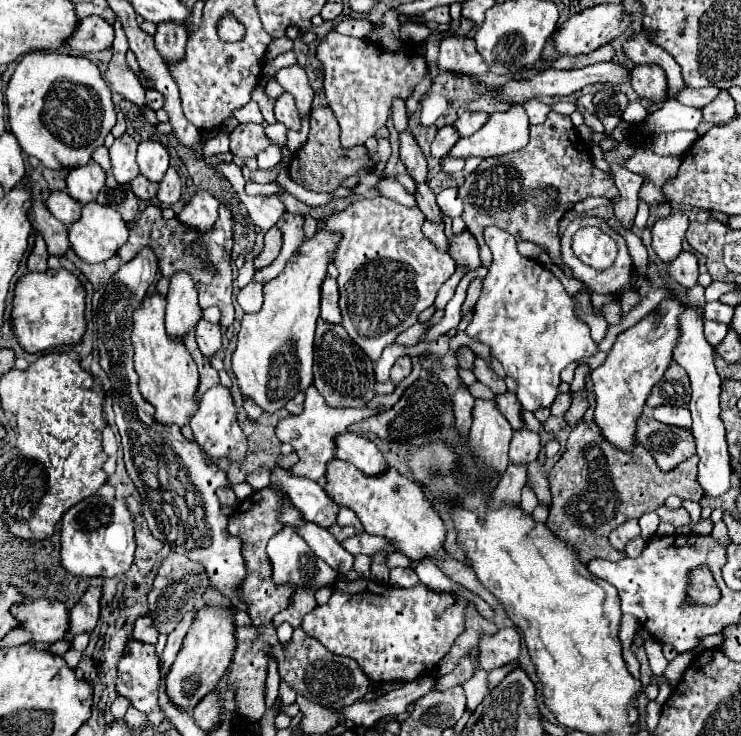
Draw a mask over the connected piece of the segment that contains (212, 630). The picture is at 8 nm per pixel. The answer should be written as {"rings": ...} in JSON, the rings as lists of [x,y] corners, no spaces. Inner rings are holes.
{"rings":[[[204,606],[200,614],[196,616],[196,622],[190,626],[184,644],[176,656],[176,662],[172,664],[168,676],[166,676],[166,694],[168,698],[184,710],[194,708],[208,692],[212,692],[220,678],[226,674],[232,654],[236,648],[236,638],[234,638],[234,616],[230,610],[224,608],[212,608]],[[188,680],[194,682],[194,686],[188,690]]]}

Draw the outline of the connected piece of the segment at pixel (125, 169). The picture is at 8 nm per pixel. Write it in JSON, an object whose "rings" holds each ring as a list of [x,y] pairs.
{"rings":[[[122,134],[110,146],[110,160],[112,160],[110,172],[120,184],[128,184],[140,174],[136,164],[136,150],[138,142],[130,134]]]}

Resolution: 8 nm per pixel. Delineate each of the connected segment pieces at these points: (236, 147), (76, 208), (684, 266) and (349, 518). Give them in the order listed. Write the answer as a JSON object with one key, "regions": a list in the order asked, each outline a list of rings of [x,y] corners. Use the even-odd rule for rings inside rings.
{"regions":[[[[238,124],[230,132],[230,152],[240,162],[246,158],[256,158],[262,150],[270,146],[270,138],[258,124]]],[[[52,192],[46,200],[46,206],[64,226],[72,226],[80,218],[82,210],[82,204],[70,198],[66,192]]],[[[684,250],[684,252],[672,262],[672,266],[668,266],[668,272],[670,272],[680,284],[684,284],[684,286],[688,286],[688,288],[696,286],[696,284],[698,284],[698,276],[700,276],[696,254]]],[[[340,508],[340,514],[338,514],[338,524],[352,526],[356,532],[364,532],[362,522],[358,520],[358,516],[356,516],[356,514],[354,514],[350,508]]]]}

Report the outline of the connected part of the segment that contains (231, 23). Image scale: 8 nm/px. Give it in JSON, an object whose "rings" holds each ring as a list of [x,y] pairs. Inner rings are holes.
{"rings":[[[232,16],[224,18],[224,22],[220,24],[220,38],[224,38],[226,42],[236,42],[242,38],[242,34],[244,34],[244,28]]]}

